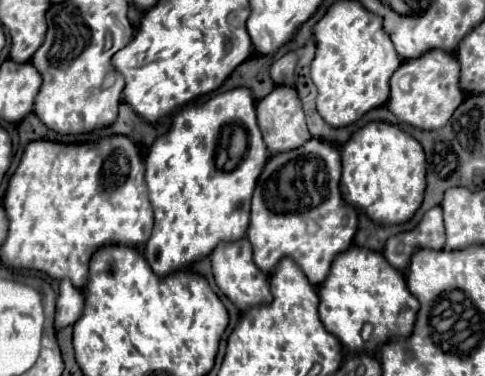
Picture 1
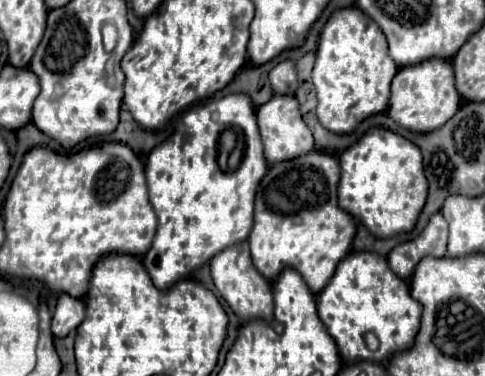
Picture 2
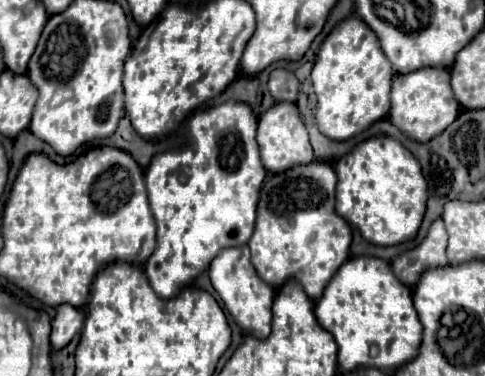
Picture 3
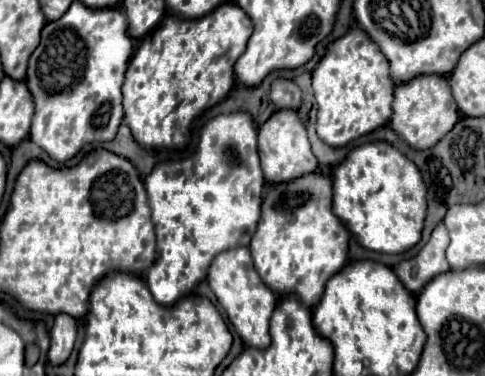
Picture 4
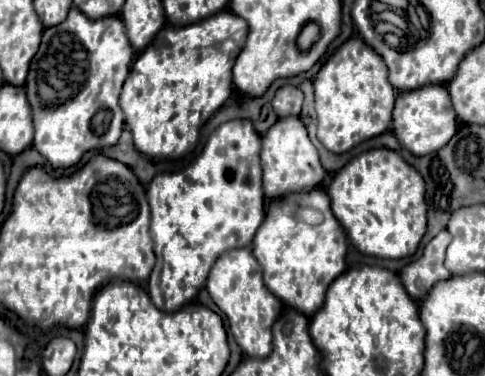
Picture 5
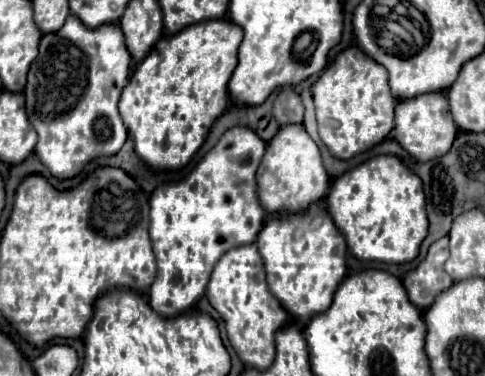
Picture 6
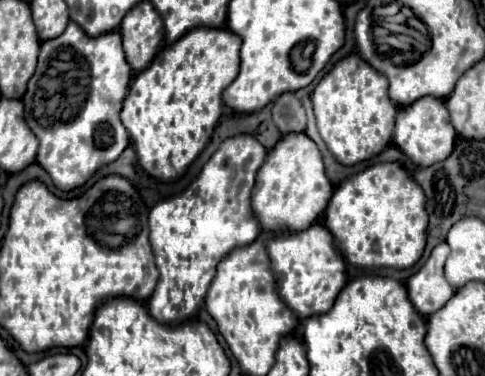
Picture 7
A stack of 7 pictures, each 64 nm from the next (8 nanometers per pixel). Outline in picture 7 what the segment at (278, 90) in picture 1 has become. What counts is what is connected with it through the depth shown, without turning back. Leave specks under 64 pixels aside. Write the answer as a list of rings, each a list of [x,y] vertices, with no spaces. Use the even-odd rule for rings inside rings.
[[[292,132],[292,136],[282,136],[276,146],[266,154],[264,164],[260,166],[256,174],[256,186],[252,190],[252,210],[258,216],[258,222],[264,232],[278,232],[278,230],[304,230],[308,228],[314,220],[320,218],[320,214],[326,210],[326,204],[332,196],[334,186],[330,184],[322,156],[318,146],[314,144],[312,138],[308,138],[304,132]]]

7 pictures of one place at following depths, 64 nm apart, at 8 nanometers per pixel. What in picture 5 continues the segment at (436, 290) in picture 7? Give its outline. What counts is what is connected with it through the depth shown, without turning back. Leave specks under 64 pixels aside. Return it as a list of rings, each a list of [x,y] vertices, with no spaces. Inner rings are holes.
[[[440,230],[424,248],[424,254],[406,264],[402,270],[400,270],[400,282],[404,284],[404,288],[408,290],[408,294],[414,298],[414,300],[424,300],[428,290],[440,282],[440,280],[446,280],[450,278],[450,272],[446,270],[444,266],[444,254],[446,254],[446,248],[450,244],[450,236],[446,230]]]

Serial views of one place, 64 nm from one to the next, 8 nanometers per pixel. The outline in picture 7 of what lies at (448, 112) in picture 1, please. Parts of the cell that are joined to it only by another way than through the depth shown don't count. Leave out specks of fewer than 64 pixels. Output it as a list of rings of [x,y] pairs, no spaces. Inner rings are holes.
[[[424,96],[424,100],[416,100],[412,108],[398,108],[392,142],[414,164],[430,166],[434,162],[446,160],[454,148],[454,140],[456,140],[456,130],[452,128],[444,100],[432,100],[432,96]]]

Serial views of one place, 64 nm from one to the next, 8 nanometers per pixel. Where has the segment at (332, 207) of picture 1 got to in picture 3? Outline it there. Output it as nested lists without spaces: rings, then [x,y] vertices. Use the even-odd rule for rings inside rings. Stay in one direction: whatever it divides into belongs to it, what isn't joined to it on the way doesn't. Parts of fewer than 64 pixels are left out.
[[[312,160],[312,164],[296,164],[296,168],[288,168],[288,172],[266,174],[264,186],[260,190],[256,228],[248,242],[252,250],[252,264],[264,282],[268,282],[272,288],[280,288],[288,278],[296,278],[312,300],[318,300],[322,296],[328,280],[336,274],[340,264],[346,262],[352,242],[352,226],[342,216],[336,216],[334,202],[336,172],[330,162]]]

